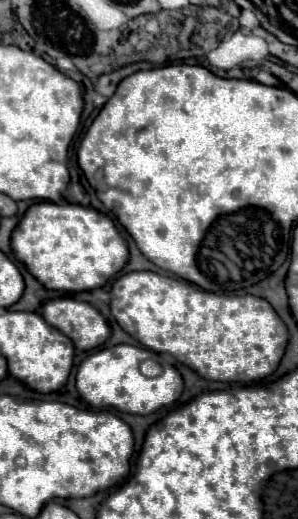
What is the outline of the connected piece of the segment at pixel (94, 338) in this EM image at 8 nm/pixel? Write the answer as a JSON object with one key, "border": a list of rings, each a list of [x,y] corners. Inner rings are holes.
{"border":[[[57,298],[43,306],[43,318],[69,336],[79,350],[93,350],[107,342],[109,324],[97,308],[73,298]]]}

